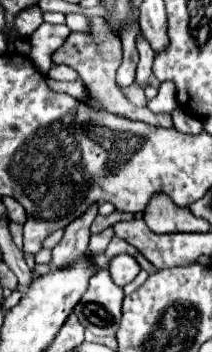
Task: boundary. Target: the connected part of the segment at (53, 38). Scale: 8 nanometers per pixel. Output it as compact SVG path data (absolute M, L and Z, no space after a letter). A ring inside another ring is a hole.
M43 22L42 25L30 37L32 43L32 51L30 51L30 59L32 63L40 69L40 73L48 73L52 59L50 55L68 39L70 29L66 25L51 25Z

